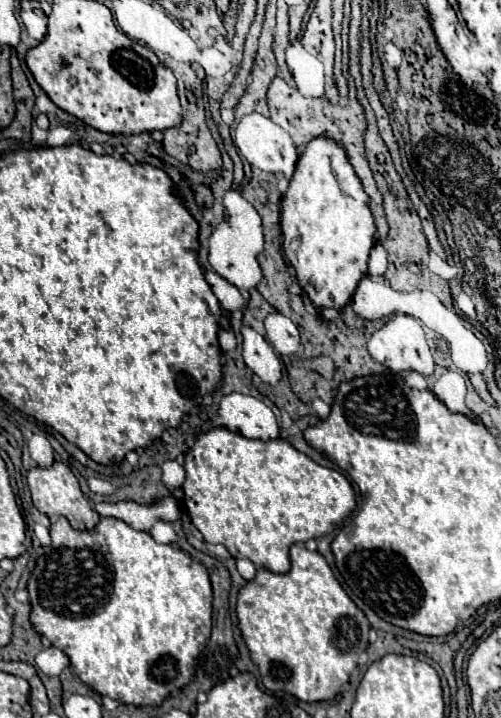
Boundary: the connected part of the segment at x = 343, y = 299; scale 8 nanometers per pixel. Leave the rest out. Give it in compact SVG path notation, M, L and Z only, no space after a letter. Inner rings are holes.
M315 138L301 152L281 202L281 250L295 268L301 290L317 310L345 308L367 272L367 258L375 244L369 198L353 166L349 166L345 150L333 140Z

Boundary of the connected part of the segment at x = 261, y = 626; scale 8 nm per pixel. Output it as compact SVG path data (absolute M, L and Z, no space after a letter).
M295 544L291 548L291 570L287 574L273 574L265 568L259 568L255 578L249 580L241 590L239 590L239 596L237 596L237 620L239 620L239 630L241 630L241 638L249 650L249 656L251 656L251 662L255 664L255 668L259 670L261 674L261 682L263 686L269 690L269 692L287 692L303 702L329 702L333 700L339 692L341 692L341 686L349 680L349 674L353 672L353 668L357 666L357 658L359 654L367 648L367 632L369 632L369 622L365 618L365 614L353 604L353 600L345 594L345 590L341 588L341 584L335 580L331 568L327 566L325 558L319 554L319 552L309 552L303 544Z

